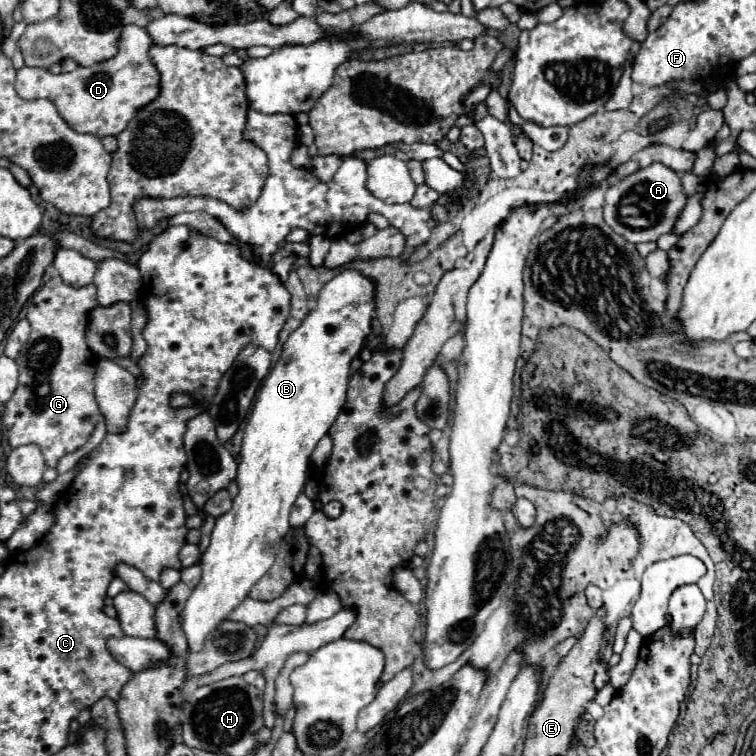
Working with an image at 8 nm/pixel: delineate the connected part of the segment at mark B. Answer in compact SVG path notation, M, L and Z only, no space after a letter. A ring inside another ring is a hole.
M353 268L333 276L319 290L317 306L287 338L279 362L267 374L243 434L237 472L239 494L233 498L233 508L215 522L211 544L199 562L203 578L181 612L189 650L201 650L207 634L247 598L251 586L273 566L279 542L291 528L289 512L303 492L311 452L341 412L351 360L371 334L375 288L371 278Z

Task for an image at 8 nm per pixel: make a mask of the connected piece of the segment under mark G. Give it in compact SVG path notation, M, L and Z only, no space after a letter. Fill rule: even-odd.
M55 276L31 296L27 306L31 336L17 356L19 386L5 404L1 424L13 448L37 444L51 468L55 468L65 454L75 452L89 440L99 418L93 388L97 358L85 342L89 312L97 304L95 284L71 288Z

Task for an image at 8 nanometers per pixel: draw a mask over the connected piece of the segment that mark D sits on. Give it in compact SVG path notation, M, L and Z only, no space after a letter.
M129 24L121 32L119 52L111 60L103 60L93 66L77 66L73 72L61 74L51 74L47 68L23 66L17 70L15 90L25 100L51 100L61 118L75 132L93 134L99 138L119 136L135 118L135 112L159 96L159 70L149 58L151 44L153 40L145 28Z

